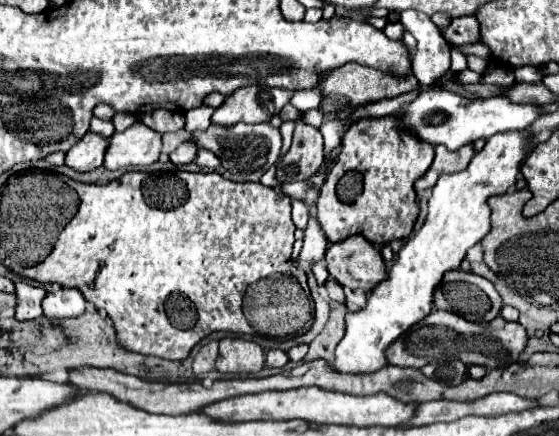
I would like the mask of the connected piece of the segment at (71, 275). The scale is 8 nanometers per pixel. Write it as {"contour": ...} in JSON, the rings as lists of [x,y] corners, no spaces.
{"contour":[[[169,170],[169,172],[125,172],[121,178],[109,182],[109,184],[81,184],[69,178],[69,186],[77,190],[77,196],[81,198],[81,206],[77,214],[71,218],[69,226],[61,230],[51,254],[39,262],[39,266],[33,266],[33,270],[25,270],[25,278],[37,280],[41,284],[45,282],[57,282],[67,288],[77,288],[85,300],[89,300],[95,308],[105,310],[109,318],[115,324],[117,330],[117,340],[123,346],[129,346],[131,352],[141,352],[149,356],[161,356],[167,360],[183,360],[189,356],[191,348],[203,340],[207,334],[215,330],[229,330],[237,334],[253,334],[253,328],[249,322],[245,322],[243,310],[241,310],[241,300],[251,282],[257,282],[259,278],[267,278],[273,274],[293,274],[299,276],[301,286],[307,286],[305,272],[297,270],[293,260],[291,260],[291,250],[293,250],[293,232],[295,224],[291,222],[291,198],[281,194],[277,188],[267,188],[259,182],[255,184],[243,184],[243,182],[231,182],[225,180],[217,172],[179,172],[179,170]]]}

